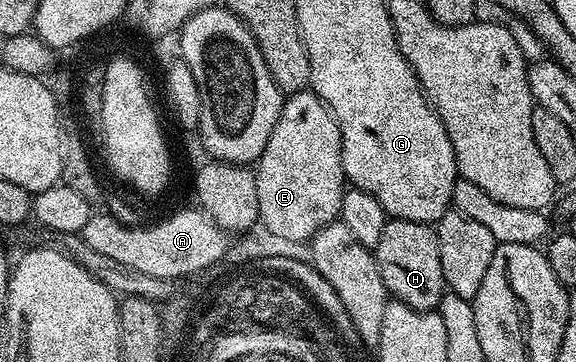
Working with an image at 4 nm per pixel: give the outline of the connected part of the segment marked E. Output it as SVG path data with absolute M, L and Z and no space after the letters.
M290 95L283 100L282 114L276 119L276 127L256 162L256 199L259 222L281 238L309 242L324 225L338 217L340 188L347 184L346 173L340 167L340 138L338 125L322 101L313 95Z

